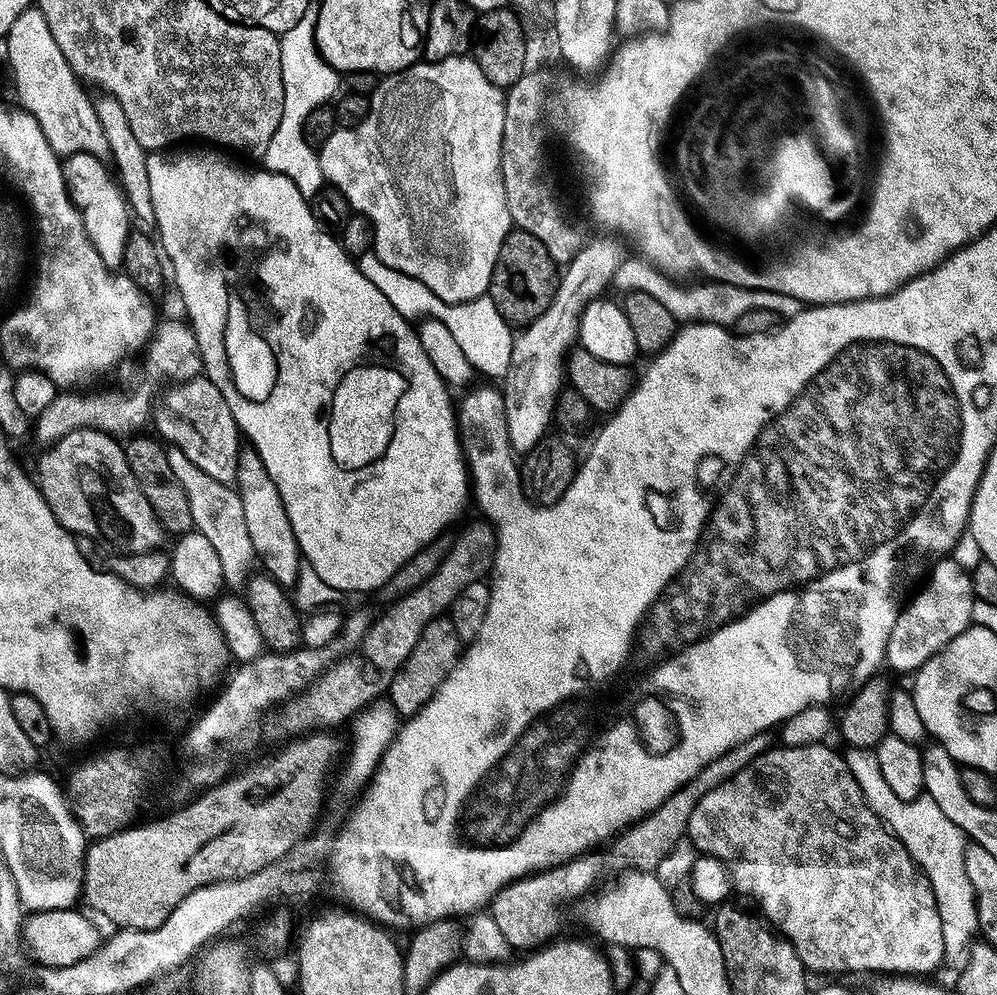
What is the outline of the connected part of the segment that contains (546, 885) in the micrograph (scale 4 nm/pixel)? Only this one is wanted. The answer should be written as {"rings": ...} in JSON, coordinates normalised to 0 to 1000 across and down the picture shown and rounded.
{"rings":[[[587,858],[573,866],[528,880],[525,884],[517,884],[499,894],[492,907],[491,920],[495,931],[504,935],[505,942],[516,955],[537,955],[563,940],[562,924],[566,917],[562,912],[565,906],[588,899],[597,890],[601,880],[601,862],[598,858]]]}

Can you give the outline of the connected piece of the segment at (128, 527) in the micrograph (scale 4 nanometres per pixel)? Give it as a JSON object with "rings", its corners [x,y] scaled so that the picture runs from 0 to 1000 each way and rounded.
{"rings":[[[79,430],[66,436],[61,442],[47,447],[40,458],[40,467],[34,473],[34,481],[44,504],[50,509],[54,521],[67,535],[77,541],[87,541],[93,545],[101,543],[104,547],[116,551],[120,557],[139,557],[156,555],[159,547],[166,542],[163,529],[158,525],[146,496],[138,488],[130,468],[126,464],[124,446],[115,437],[100,434],[96,430]]]}

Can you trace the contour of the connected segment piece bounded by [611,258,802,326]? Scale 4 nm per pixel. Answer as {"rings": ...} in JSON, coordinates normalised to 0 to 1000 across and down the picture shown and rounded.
{"rings":[[[627,259],[616,275],[613,288],[619,289],[622,295],[643,293],[652,295],[659,304],[664,304],[668,312],[679,324],[701,324],[704,326],[720,326],[736,328],[744,316],[752,316],[752,312],[772,312],[780,320],[793,320],[804,312],[803,303],[794,297],[781,297],[778,293],[764,293],[761,289],[741,289],[735,285],[717,283],[698,283],[693,289],[690,283],[679,283],[670,274],[662,272],[645,259]]]}

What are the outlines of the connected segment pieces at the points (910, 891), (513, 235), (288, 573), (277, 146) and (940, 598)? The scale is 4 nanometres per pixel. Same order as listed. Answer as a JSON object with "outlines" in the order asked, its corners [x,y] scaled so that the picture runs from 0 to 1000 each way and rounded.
{"outlines":[[[[819,746],[817,748],[805,748],[804,750],[796,750],[791,752],[789,750],[778,750],[769,756],[765,756],[763,760],[759,760],[756,766],[752,766],[752,770],[748,770],[748,774],[743,776],[738,775],[736,782],[731,784],[723,783],[722,789],[719,792],[714,792],[706,801],[699,803],[694,809],[694,817],[692,818],[692,826],[690,827],[690,834],[688,837],[689,843],[694,843],[694,848],[699,853],[699,857],[715,860],[720,862],[730,872],[731,878],[734,880],[734,891],[739,897],[743,896],[746,901],[751,901],[760,912],[763,913],[765,920],[768,922],[769,928],[773,930],[775,934],[782,941],[791,945],[795,949],[796,955],[802,960],[804,967],[806,968],[809,976],[816,979],[816,977],[883,977],[879,979],[931,979],[927,977],[935,977],[942,969],[948,968],[949,962],[947,960],[947,948],[945,947],[945,931],[944,923],[941,919],[941,907],[937,903],[937,894],[933,890],[933,886],[929,882],[927,877],[921,869],[915,865],[915,859],[909,854],[909,850],[904,844],[899,841],[899,837],[891,831],[890,828],[884,824],[881,817],[871,809],[871,804],[865,798],[865,794],[861,790],[861,786],[857,782],[857,778],[853,778],[851,773],[851,765],[846,759],[843,760],[835,752],[829,752],[829,747]]],[[[515,231],[504,243],[504,251],[499,251],[499,263],[495,263],[495,275],[491,275],[491,287],[487,295],[495,308],[499,308],[499,316],[504,316],[509,326],[527,328],[536,324],[552,308],[559,280],[560,266],[552,259],[548,247],[544,247],[536,235]]],[[[251,448],[242,449],[235,489],[243,501],[247,533],[251,537],[251,549],[255,549],[260,570],[262,567],[265,570],[262,572],[282,589],[296,588],[303,560],[295,541],[295,529],[291,529],[291,521],[287,517],[283,496],[279,496],[279,488],[275,488],[275,480],[271,480],[263,460]]],[[[316,7],[309,8],[307,14],[303,14],[303,18],[299,18],[297,25],[290,32],[286,32],[281,36],[283,82],[285,83],[283,123],[279,123],[279,131],[275,131],[275,139],[271,139],[271,147],[263,158],[264,168],[268,172],[278,173],[287,179],[291,179],[291,183],[295,183],[295,187],[299,187],[299,191],[307,199],[316,199],[322,189],[326,188],[327,182],[321,170],[321,159],[318,150],[310,149],[305,143],[303,123],[307,123],[307,115],[311,115],[311,111],[315,111],[320,105],[329,105],[338,95],[337,87],[340,84],[342,87],[343,84],[342,73],[338,72],[336,68],[332,68],[321,57],[321,51],[317,48],[317,13],[318,9]]],[[[953,561],[940,562],[926,587],[927,592],[911,608],[908,606],[904,610],[897,633],[893,633],[889,667],[901,675],[918,677],[937,656],[946,653],[975,627],[975,581],[967,571],[961,569],[961,565]]]]}

